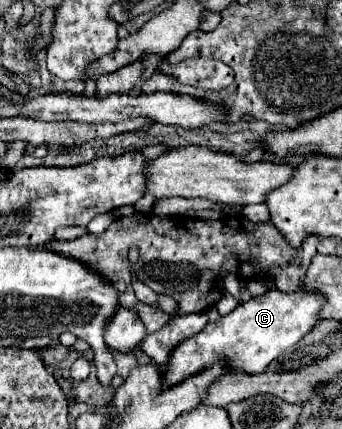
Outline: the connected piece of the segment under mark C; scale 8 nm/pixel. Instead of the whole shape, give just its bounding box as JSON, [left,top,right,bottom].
[165,288,325,384]

